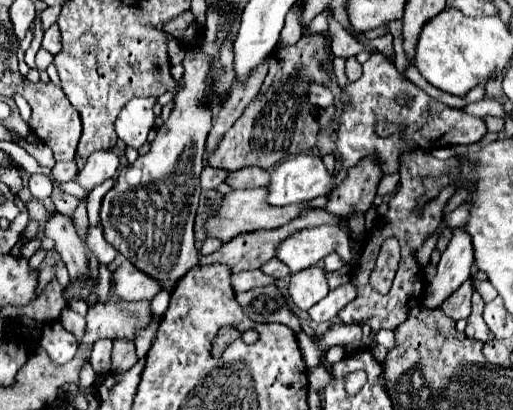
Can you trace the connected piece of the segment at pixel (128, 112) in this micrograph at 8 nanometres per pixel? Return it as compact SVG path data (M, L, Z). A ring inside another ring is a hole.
M148 97L148 99L132 99L118 115L116 119L116 133L118 137L134 149L140 149L146 139L148 133L154 125L154 101L156 97Z

